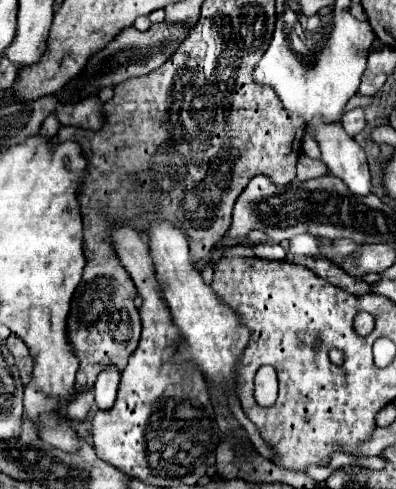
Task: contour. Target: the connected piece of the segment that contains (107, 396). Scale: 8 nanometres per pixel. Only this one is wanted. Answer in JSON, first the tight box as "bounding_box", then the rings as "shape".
{"bounding_box":[94,368,120,410],"shape":[[[106,368],[104,372],[100,372],[100,376],[96,378],[94,384],[94,394],[96,394],[96,406],[100,410],[104,408],[112,408],[114,400],[116,400],[116,392],[118,392],[118,384],[120,384],[120,372],[114,368]]]}

